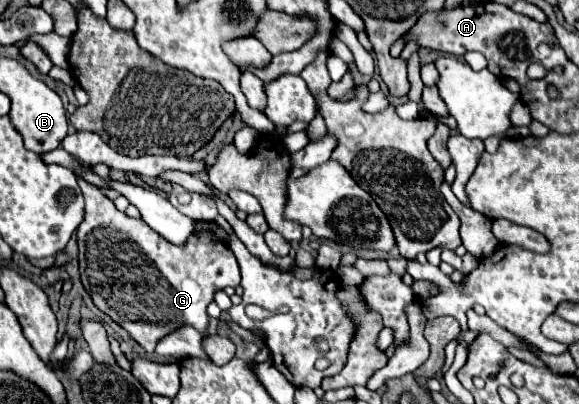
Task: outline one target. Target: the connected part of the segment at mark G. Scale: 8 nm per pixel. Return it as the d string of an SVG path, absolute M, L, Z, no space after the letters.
M80 181L82 195L86 199L86 215L78 229L78 247L80 247L80 275L84 289L90 293L94 305L112 317L120 327L124 327L130 337L144 347L146 353L152 353L156 343L178 329L180 325L192 325L196 331L206 333L208 313L206 307L212 303L214 293L224 287L240 285L240 269L234 253L228 249L226 241L216 241L210 233L194 231L184 245L170 245L154 229L150 229L142 219L132 219L126 213L118 211L114 203L102 195L94 185Z

